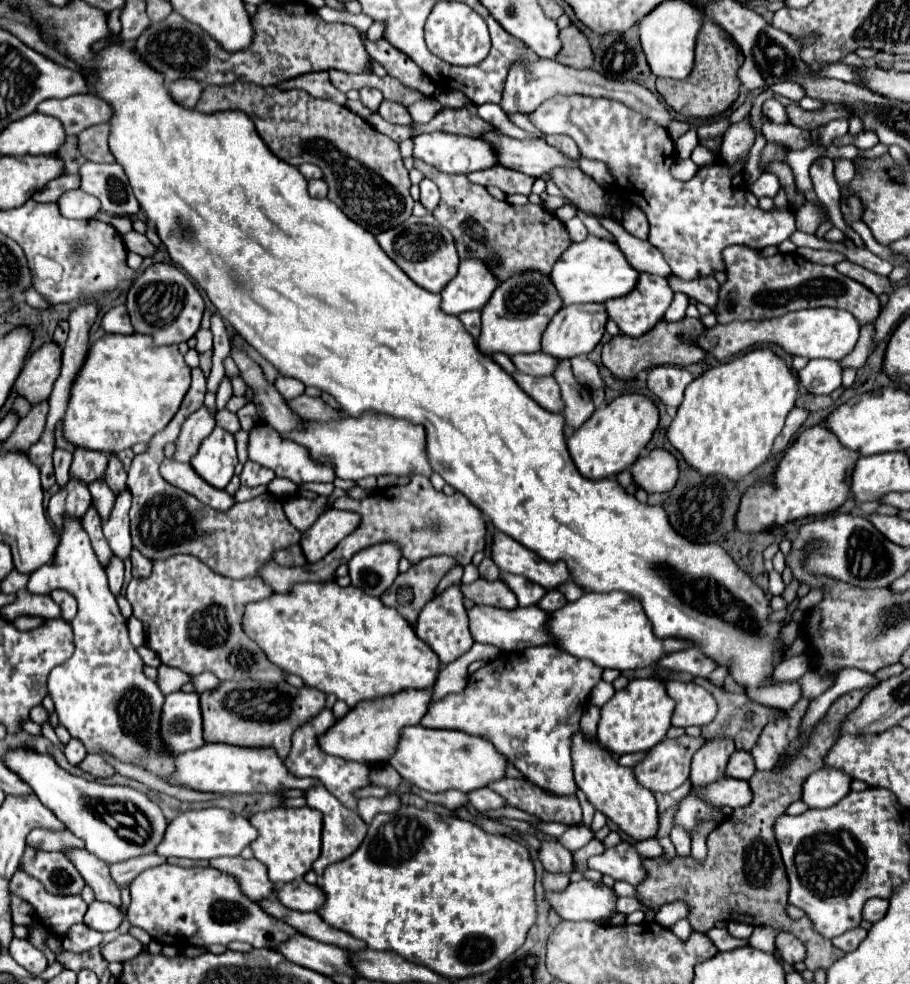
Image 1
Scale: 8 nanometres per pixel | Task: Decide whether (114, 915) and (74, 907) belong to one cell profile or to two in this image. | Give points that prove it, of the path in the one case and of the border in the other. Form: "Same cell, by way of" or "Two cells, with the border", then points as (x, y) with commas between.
Two cells, with the border (84, 923), (84, 917), (87, 913), (88, 905)

